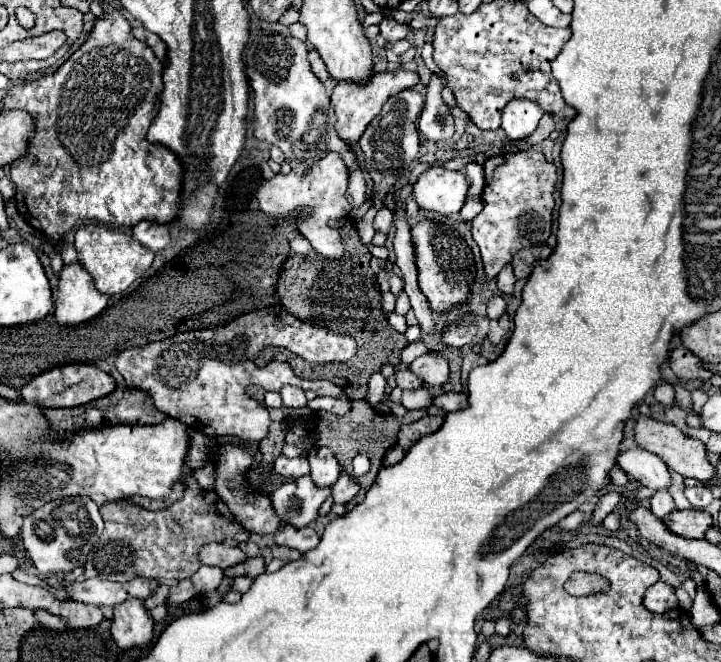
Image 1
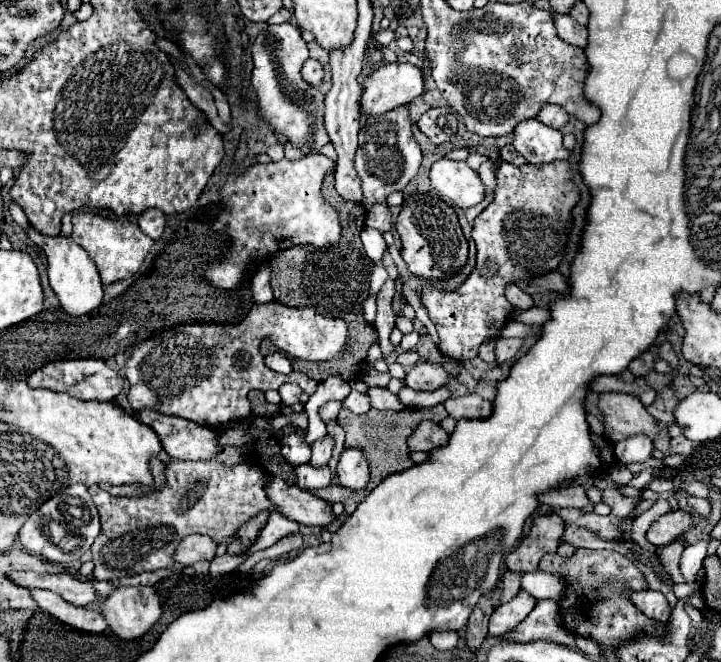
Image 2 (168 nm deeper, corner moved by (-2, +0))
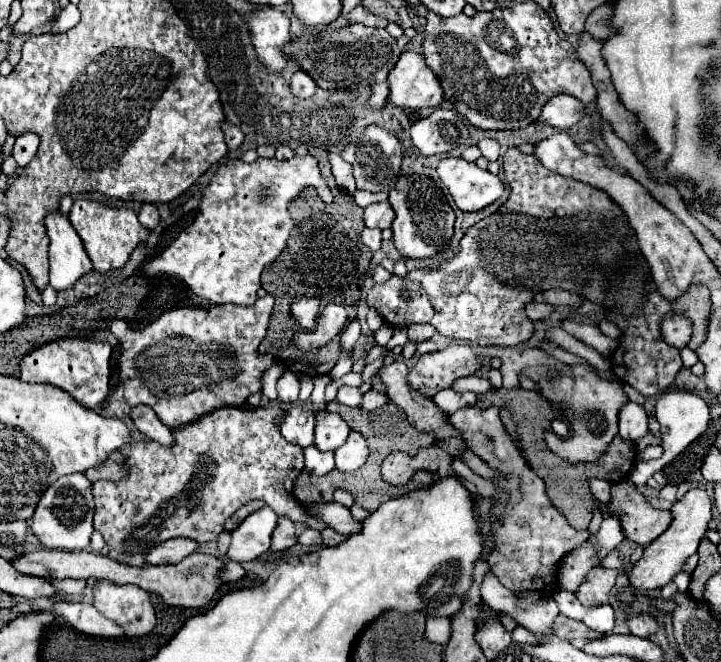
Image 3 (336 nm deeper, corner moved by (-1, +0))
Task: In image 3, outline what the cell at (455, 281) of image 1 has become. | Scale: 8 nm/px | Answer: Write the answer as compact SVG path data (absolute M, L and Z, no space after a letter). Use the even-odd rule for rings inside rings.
M403 175L395 189L389 191L389 203L395 211L393 243L397 251L407 259L435 257L439 251L449 251L447 241L453 239L455 213L447 203L443 191L425 175Z

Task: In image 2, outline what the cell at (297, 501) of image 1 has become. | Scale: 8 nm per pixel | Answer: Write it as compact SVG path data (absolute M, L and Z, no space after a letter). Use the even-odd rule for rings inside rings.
M312 463L306 465L298 465L296 467L296 477L298 477L298 487L302 489L322 489L326 485L330 485L332 481L332 471L330 467L314 467Z

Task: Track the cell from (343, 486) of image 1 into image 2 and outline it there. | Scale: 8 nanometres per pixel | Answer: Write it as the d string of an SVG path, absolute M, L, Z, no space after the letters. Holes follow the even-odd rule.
M344 447L338 459L336 473L338 473L338 481L342 487L354 489L354 491L364 489L368 483L368 475L370 475L364 453L358 451L358 447Z

